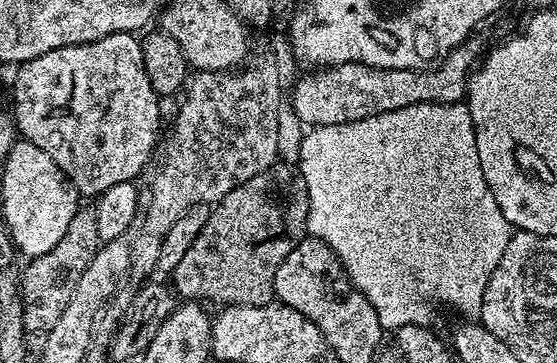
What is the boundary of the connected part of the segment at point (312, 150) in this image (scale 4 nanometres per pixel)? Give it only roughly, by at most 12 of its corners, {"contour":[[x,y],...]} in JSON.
{"contour":[[466,102],[316,127],[307,230],[384,329],[478,316],[513,228]]}

